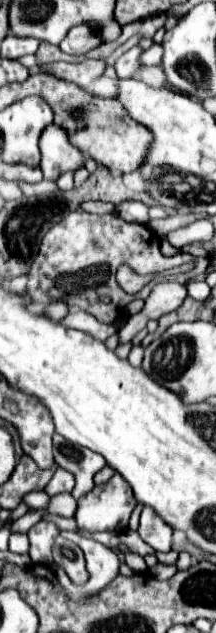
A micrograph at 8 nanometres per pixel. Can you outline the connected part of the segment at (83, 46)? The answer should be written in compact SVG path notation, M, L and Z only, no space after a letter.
M81 24L71 28L71 32L65 36L65 40L59 44L59 48L67 54L75 54L81 56L93 48L97 48L101 44L101 32L95 26L89 24Z

